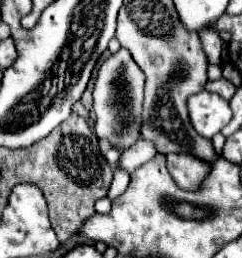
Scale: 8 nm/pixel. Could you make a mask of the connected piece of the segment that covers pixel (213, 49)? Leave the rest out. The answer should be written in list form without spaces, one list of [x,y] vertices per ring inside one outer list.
[[[209,25],[209,27],[201,29],[199,37],[201,37],[201,43],[203,43],[203,51],[205,51],[205,55],[207,55],[207,61],[219,65],[219,63],[221,63],[221,51],[223,51],[223,47],[225,47],[225,41],[219,37],[215,25],[213,25],[213,27]]]

